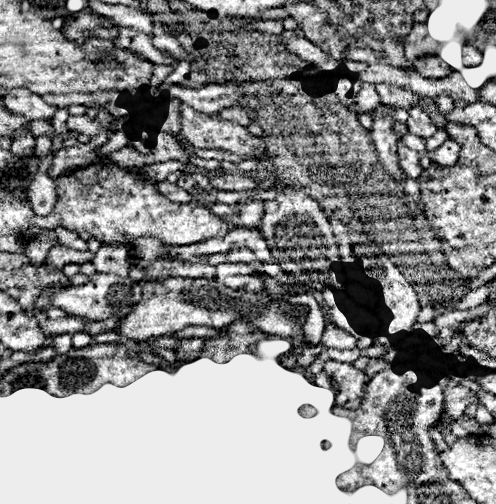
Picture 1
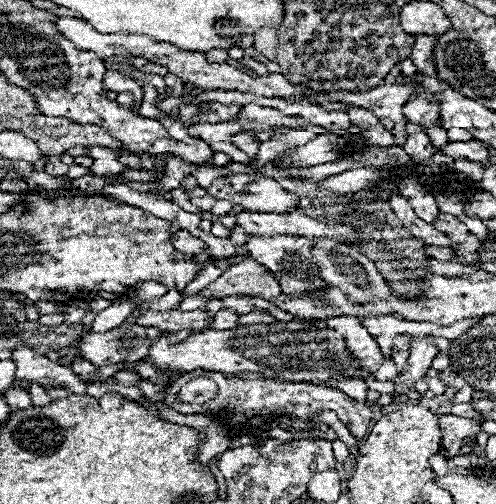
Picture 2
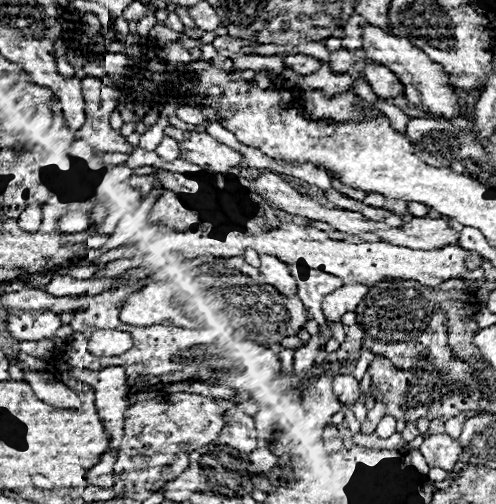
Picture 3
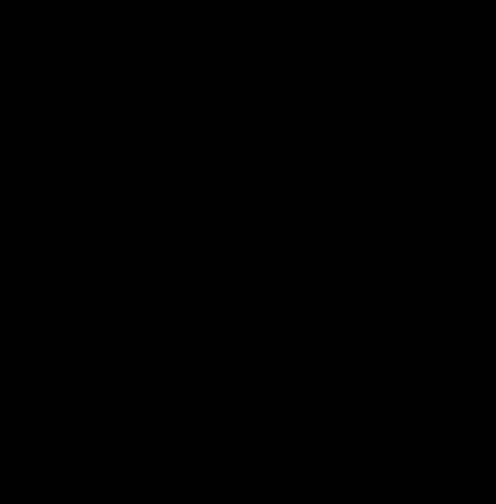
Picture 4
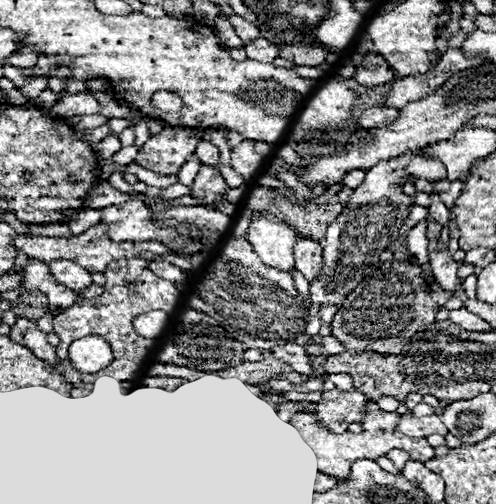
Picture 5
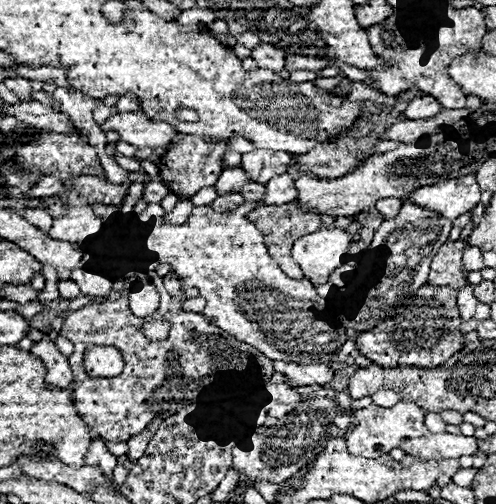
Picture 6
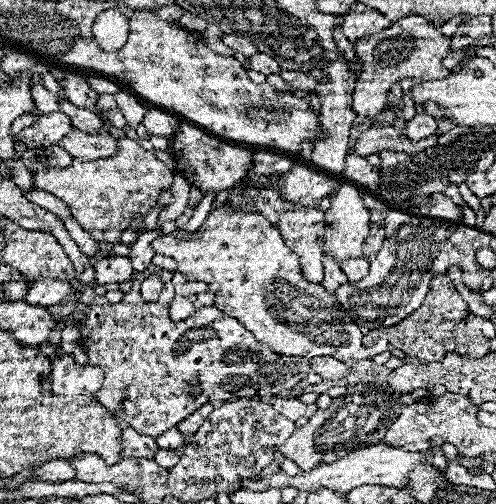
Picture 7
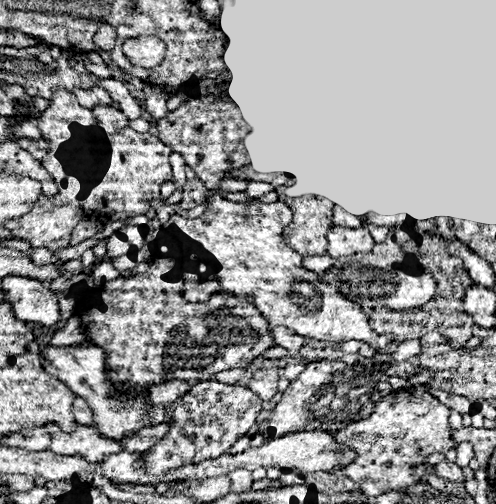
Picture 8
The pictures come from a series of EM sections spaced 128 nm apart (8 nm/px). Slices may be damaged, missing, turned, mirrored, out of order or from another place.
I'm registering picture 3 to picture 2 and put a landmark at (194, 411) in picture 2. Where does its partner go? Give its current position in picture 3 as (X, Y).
(103, 363)

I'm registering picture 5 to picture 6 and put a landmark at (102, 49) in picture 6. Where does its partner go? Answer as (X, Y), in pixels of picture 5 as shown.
(74, 34)

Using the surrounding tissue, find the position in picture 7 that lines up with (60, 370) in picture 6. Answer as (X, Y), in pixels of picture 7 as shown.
(73, 366)

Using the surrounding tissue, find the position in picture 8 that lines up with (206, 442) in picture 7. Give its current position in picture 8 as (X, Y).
(176, 428)

